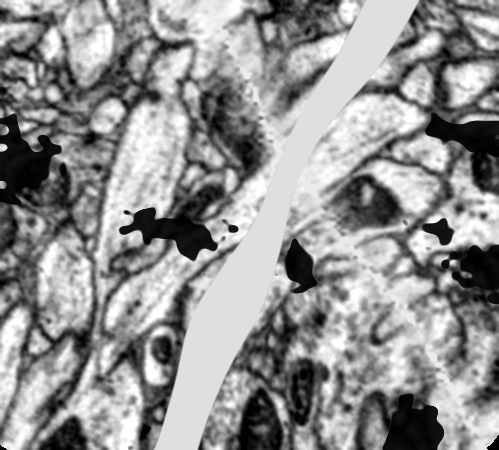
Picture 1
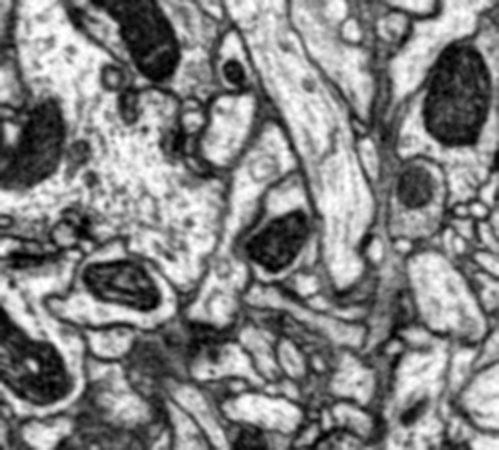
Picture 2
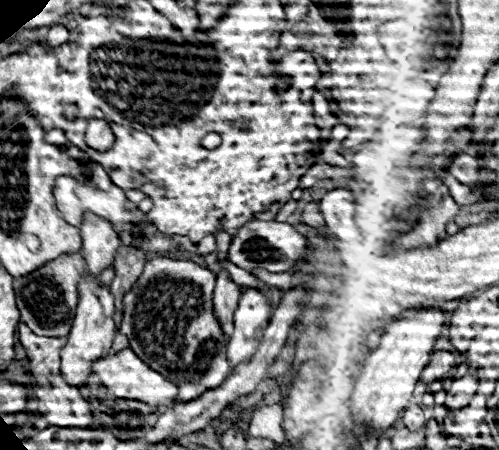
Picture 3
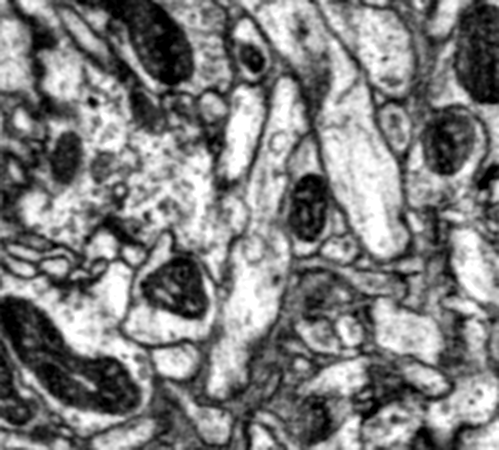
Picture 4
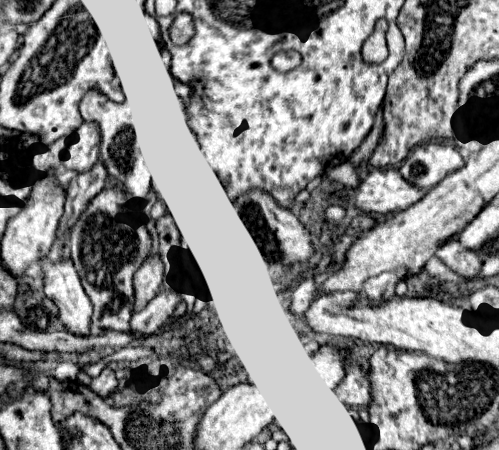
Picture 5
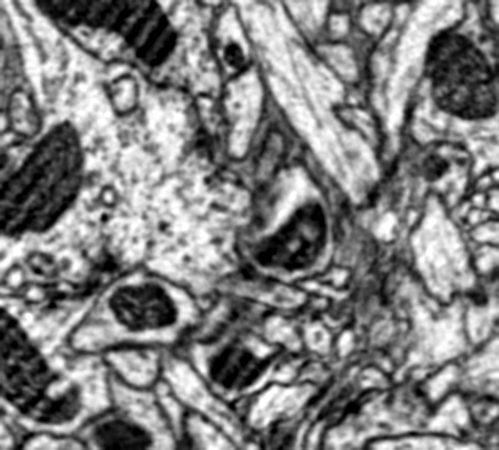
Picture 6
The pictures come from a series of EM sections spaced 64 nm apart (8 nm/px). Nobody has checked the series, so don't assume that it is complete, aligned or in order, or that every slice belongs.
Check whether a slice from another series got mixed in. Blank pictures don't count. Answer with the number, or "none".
none

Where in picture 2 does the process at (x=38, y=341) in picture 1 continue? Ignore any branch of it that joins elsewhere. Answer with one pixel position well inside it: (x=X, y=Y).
(x=350, y=30)

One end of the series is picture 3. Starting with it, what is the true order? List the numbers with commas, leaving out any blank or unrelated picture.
3, 5, 6, 2, 4, 1

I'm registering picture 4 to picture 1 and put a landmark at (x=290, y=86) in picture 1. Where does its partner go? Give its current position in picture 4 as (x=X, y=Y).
(x=278, y=343)

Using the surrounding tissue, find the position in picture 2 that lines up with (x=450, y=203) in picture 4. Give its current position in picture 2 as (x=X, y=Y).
(x=423, y=238)

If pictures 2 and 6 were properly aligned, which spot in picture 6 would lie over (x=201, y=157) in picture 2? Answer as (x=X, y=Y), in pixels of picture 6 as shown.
(x=224, y=161)

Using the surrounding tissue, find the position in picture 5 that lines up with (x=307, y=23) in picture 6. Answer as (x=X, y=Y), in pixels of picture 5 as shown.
(x=468, y=244)

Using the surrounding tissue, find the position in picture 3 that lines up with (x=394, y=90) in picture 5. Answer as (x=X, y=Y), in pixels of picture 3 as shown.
(x=326, y=94)

